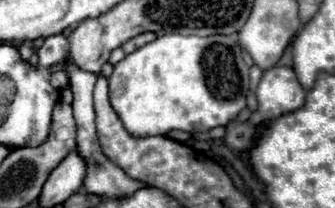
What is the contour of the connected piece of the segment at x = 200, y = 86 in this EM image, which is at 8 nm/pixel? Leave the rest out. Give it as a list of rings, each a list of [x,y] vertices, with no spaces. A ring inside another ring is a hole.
[[[160,35],[114,65],[110,103],[132,137],[170,131],[206,133],[226,125],[246,107],[248,65],[240,57],[236,35]]]

